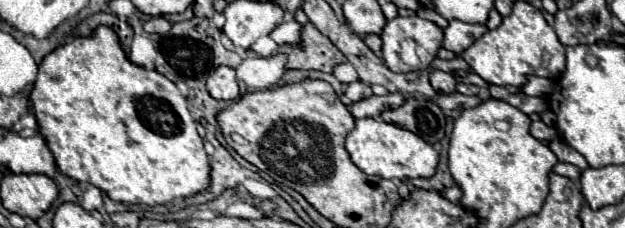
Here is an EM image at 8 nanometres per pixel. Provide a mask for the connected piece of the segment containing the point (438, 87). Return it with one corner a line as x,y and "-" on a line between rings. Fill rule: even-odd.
434,70
430,74
430,84
440,94
454,94
456,92
456,80
452,78
452,74
446,74
442,70

